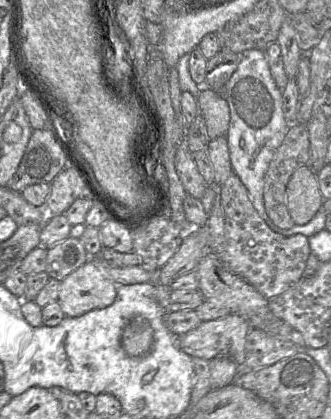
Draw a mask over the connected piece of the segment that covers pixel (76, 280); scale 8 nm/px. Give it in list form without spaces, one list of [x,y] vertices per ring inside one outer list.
[[[90,258],[60,282],[57,302],[66,317],[79,317],[112,305],[117,290],[117,284],[105,277]]]

